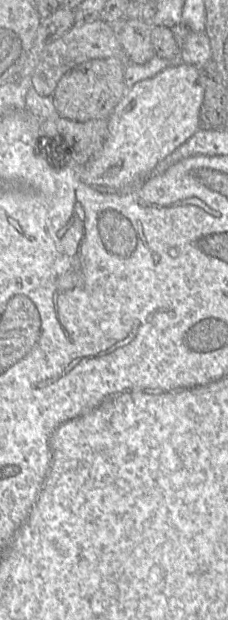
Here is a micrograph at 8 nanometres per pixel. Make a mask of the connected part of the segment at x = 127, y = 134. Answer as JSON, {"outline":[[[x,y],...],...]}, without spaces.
{"outline":[[[179,62],[152,78],[137,82],[125,92],[108,118],[108,136],[101,151],[81,167],[81,180],[90,186],[107,186],[131,192],[146,181],[146,173],[170,155],[199,129],[199,112],[204,97],[199,69]]]}

